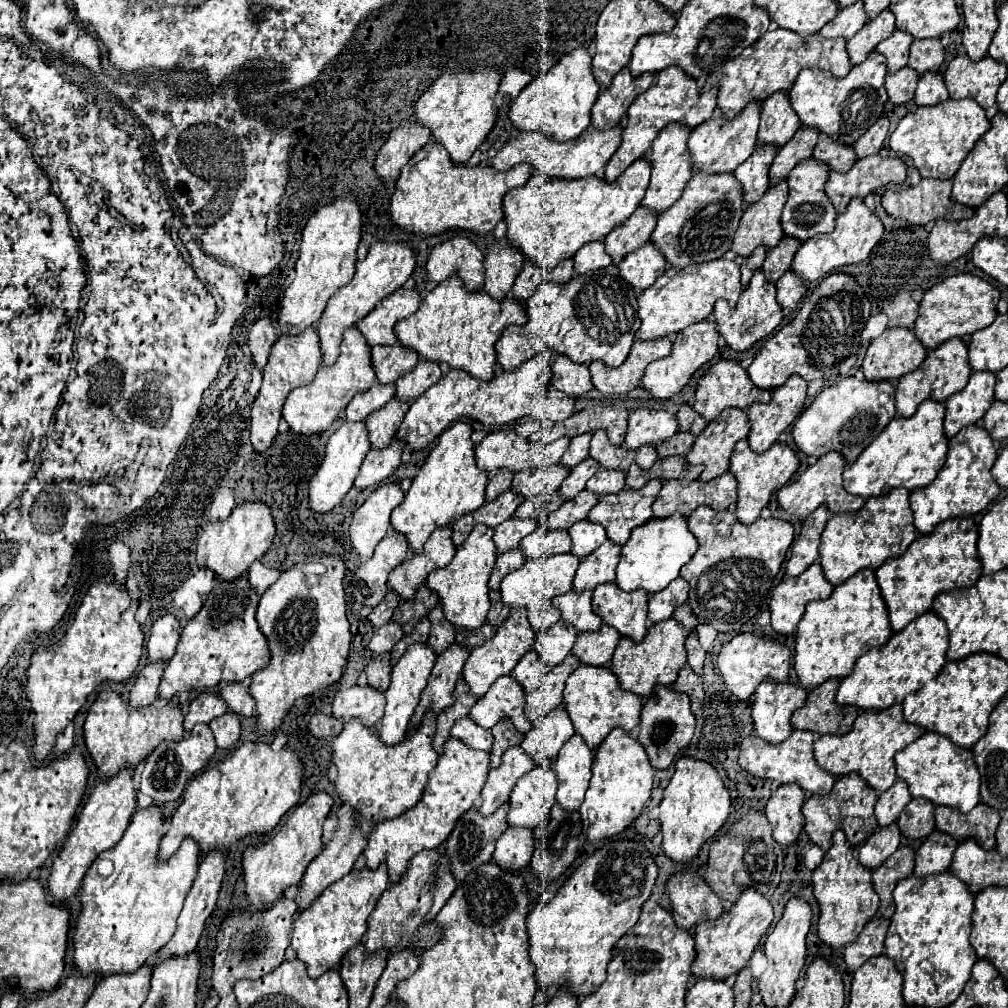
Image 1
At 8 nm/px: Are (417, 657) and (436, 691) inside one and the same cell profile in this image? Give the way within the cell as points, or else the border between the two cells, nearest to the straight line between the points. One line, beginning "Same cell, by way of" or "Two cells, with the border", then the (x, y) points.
Two cells, with the border (406, 737), (409, 722), (421, 701), (423, 690), (427, 687), (427, 682), (437, 656)

